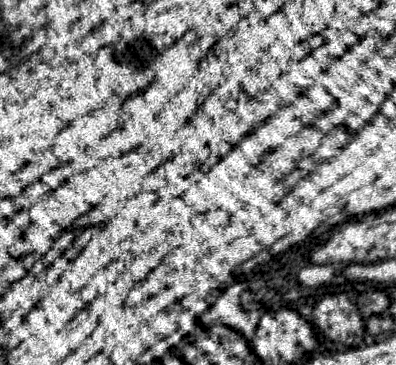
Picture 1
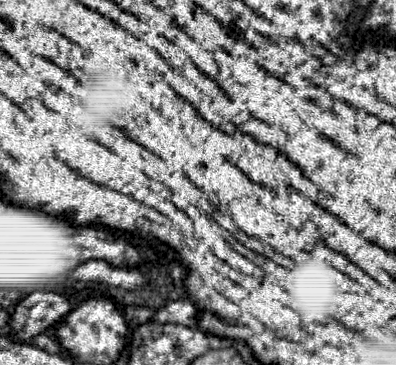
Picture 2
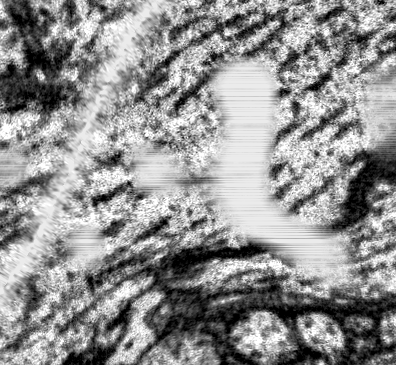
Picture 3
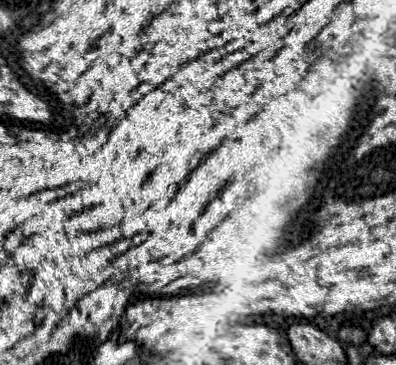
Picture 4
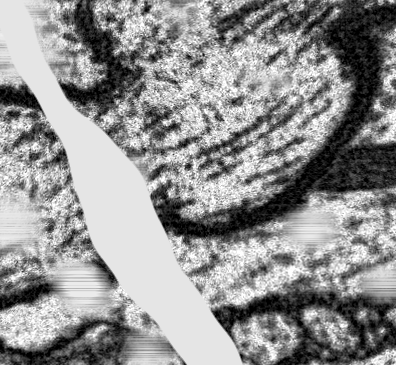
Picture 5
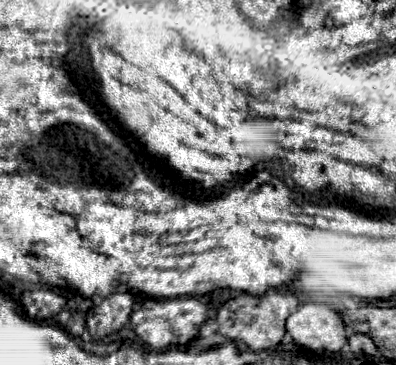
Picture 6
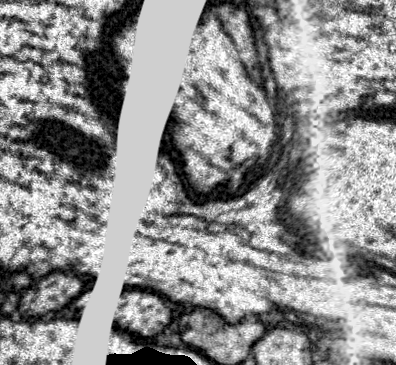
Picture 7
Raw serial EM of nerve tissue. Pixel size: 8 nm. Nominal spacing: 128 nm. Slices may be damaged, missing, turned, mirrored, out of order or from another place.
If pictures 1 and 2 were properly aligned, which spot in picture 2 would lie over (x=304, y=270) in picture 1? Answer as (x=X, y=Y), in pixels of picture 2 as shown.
(x=78, y=261)

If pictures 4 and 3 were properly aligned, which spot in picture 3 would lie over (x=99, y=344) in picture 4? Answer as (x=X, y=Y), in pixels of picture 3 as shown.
(x=105, y=303)

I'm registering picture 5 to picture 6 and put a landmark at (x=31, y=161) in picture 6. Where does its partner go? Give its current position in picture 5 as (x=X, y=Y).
(x=395, y=174)

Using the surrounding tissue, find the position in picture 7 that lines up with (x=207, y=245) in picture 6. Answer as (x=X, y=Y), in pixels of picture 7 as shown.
(x=177, y=260)

